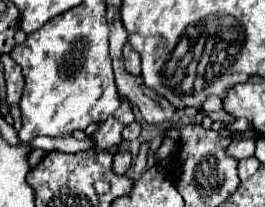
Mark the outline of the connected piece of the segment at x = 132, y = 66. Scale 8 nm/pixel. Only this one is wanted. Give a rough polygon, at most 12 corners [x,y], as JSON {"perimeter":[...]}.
{"perimeter":[[124,44],[124,66],[134,76],[140,74],[140,56]]}

